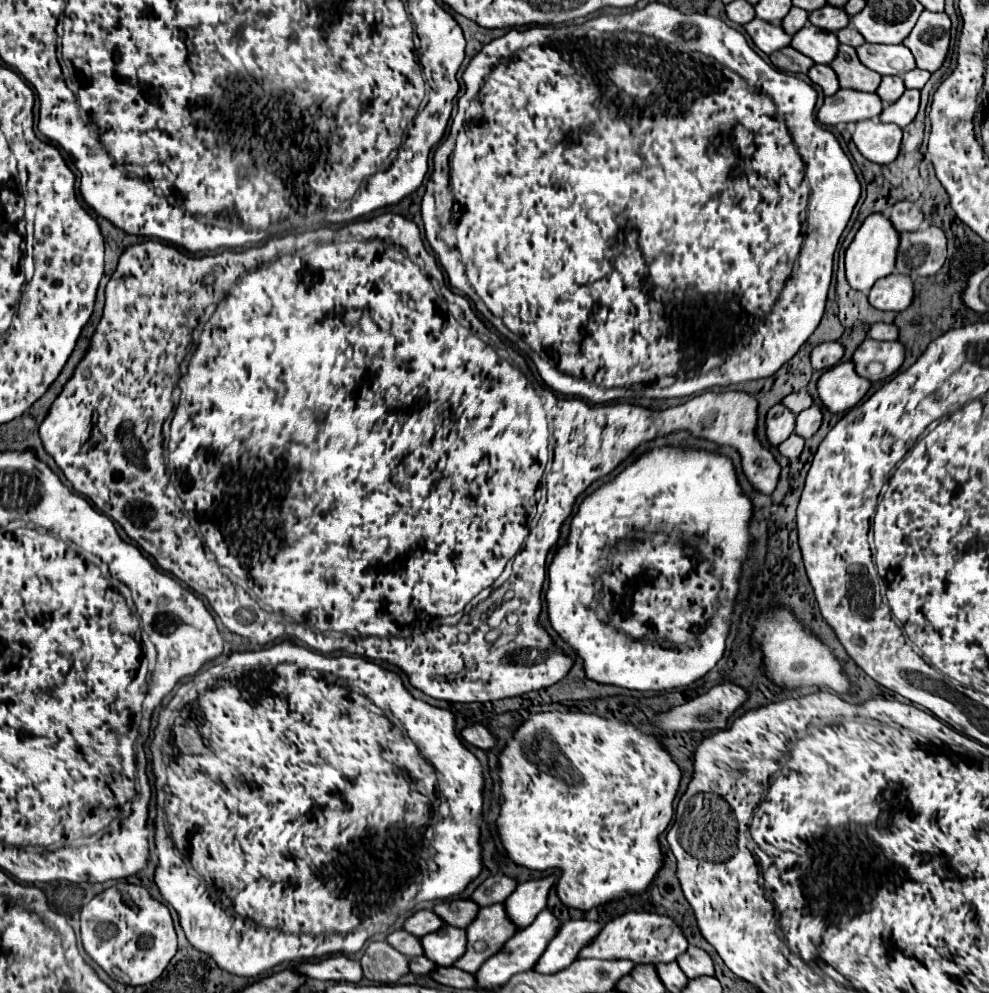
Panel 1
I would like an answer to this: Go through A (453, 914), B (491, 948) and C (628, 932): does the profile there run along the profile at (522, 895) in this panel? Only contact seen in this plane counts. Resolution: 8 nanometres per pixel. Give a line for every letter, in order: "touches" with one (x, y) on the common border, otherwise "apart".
A: apart
B: touches (507, 917)
C: apart

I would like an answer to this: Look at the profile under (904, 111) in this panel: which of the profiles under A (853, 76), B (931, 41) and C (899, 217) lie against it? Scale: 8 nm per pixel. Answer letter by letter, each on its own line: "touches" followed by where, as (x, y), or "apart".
A: apart
B: apart
C: apart

